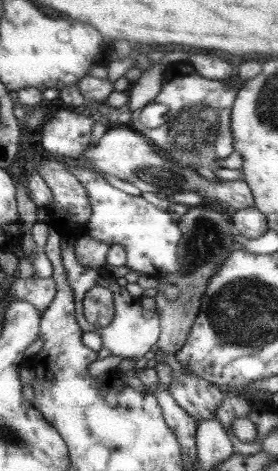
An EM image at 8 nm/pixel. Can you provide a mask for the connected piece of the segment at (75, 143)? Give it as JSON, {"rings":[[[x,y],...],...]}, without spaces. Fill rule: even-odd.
{"rings":[[[60,109],[41,124],[40,143],[44,154],[70,160],[81,157],[89,146],[94,117],[83,110]]]}

